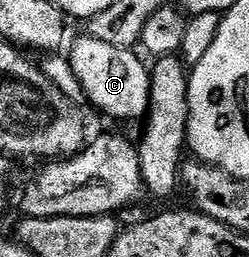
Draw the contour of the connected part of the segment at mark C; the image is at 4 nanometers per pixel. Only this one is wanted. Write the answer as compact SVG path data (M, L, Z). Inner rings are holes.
M86 34L80 36L69 51L69 59L77 82L81 82L84 97L115 120L142 121L151 111L151 74L148 65L139 61L140 53L95 40Z

